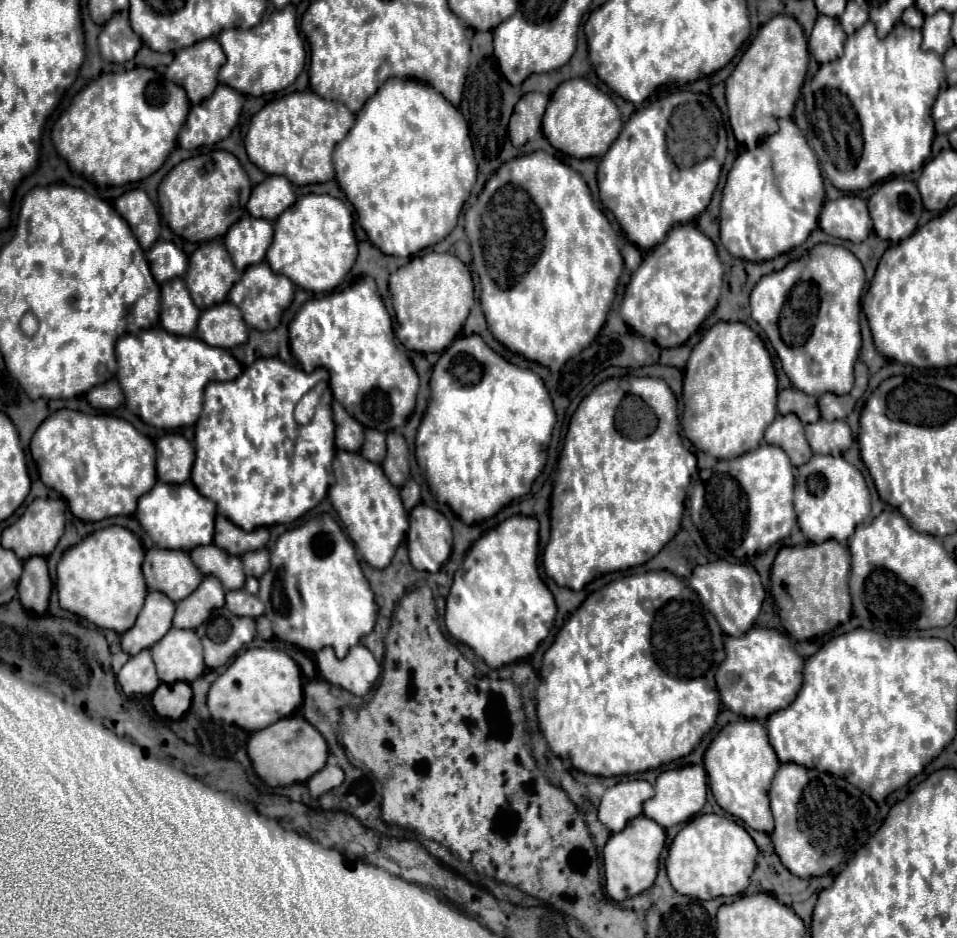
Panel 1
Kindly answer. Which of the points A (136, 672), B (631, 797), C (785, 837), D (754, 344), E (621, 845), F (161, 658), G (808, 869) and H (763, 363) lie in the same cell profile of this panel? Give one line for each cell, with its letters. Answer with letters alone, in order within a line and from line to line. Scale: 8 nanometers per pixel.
A
B
C G
D H
E
F

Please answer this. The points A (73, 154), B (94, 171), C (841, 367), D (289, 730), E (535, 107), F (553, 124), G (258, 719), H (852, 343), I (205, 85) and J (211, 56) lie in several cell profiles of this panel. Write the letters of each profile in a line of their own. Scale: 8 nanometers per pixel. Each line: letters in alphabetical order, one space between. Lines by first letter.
A B
C H
D
E
F
G
I J

